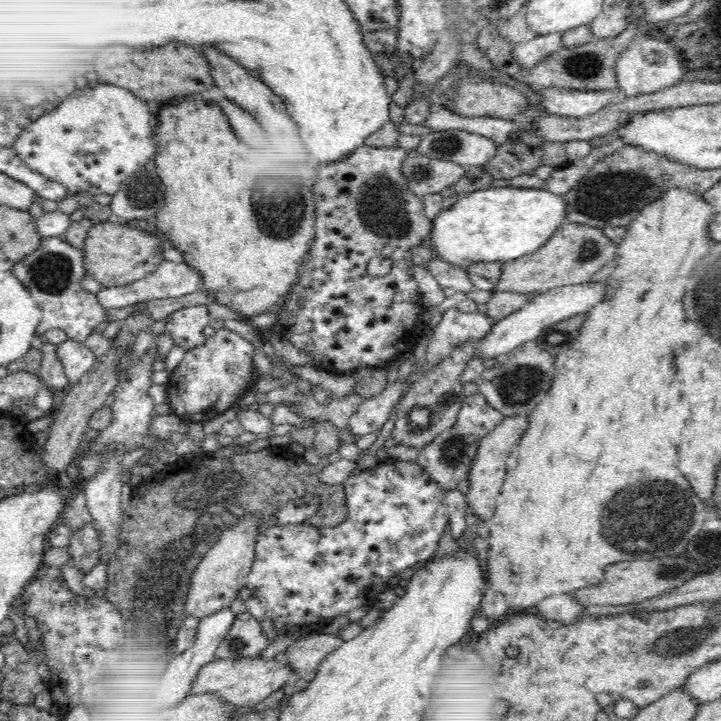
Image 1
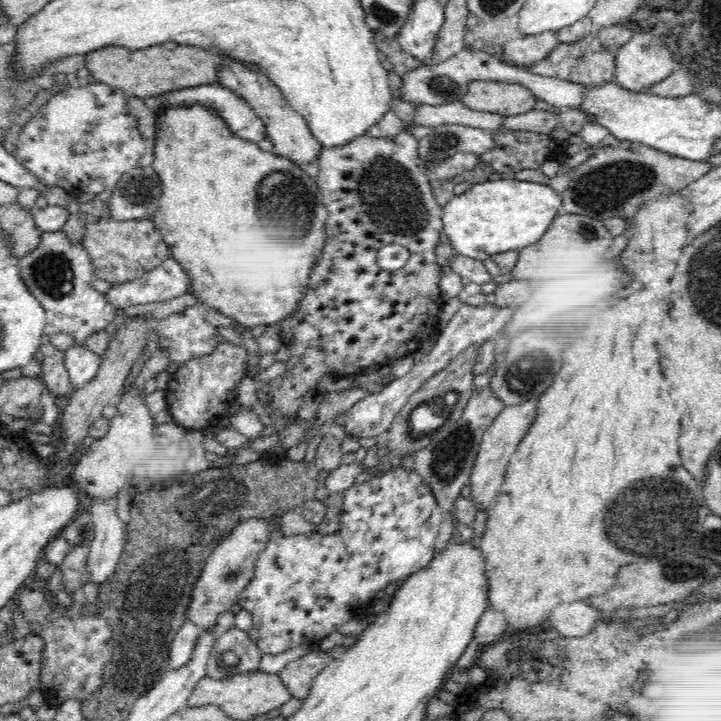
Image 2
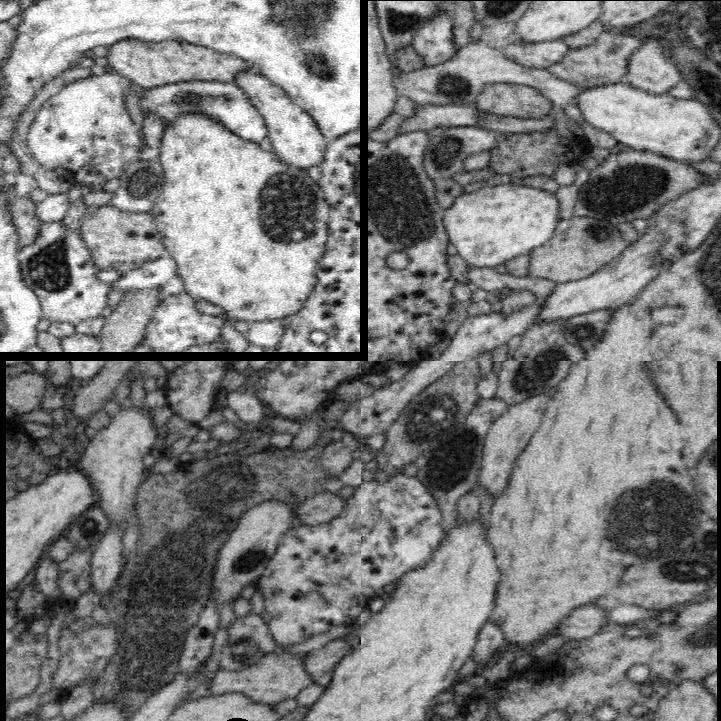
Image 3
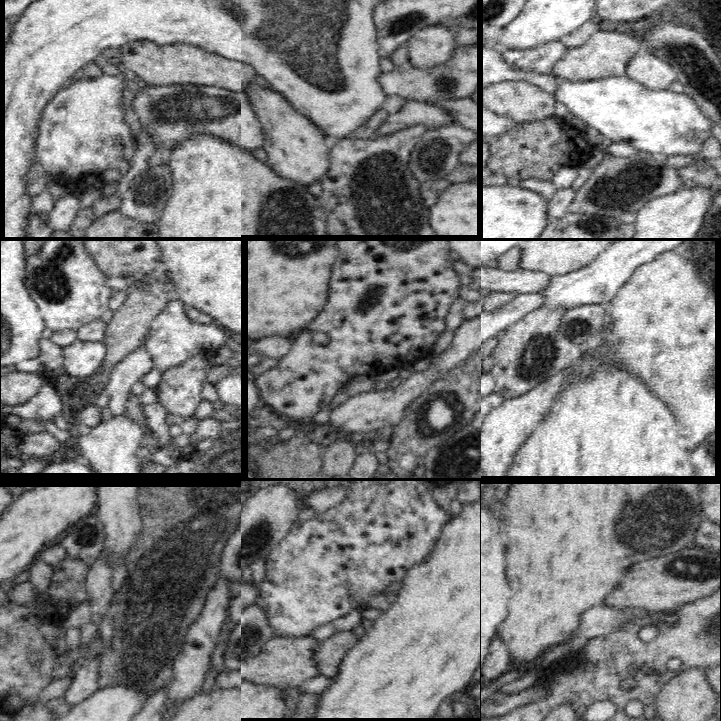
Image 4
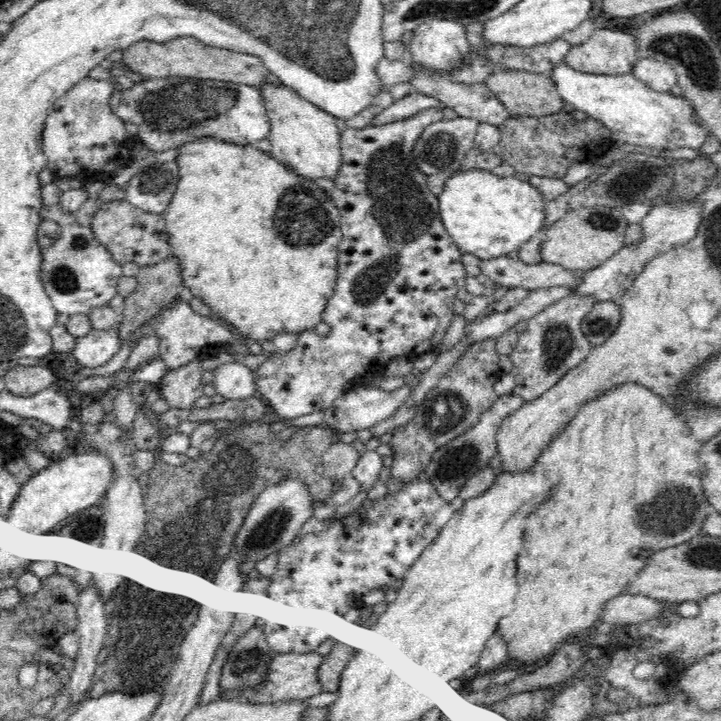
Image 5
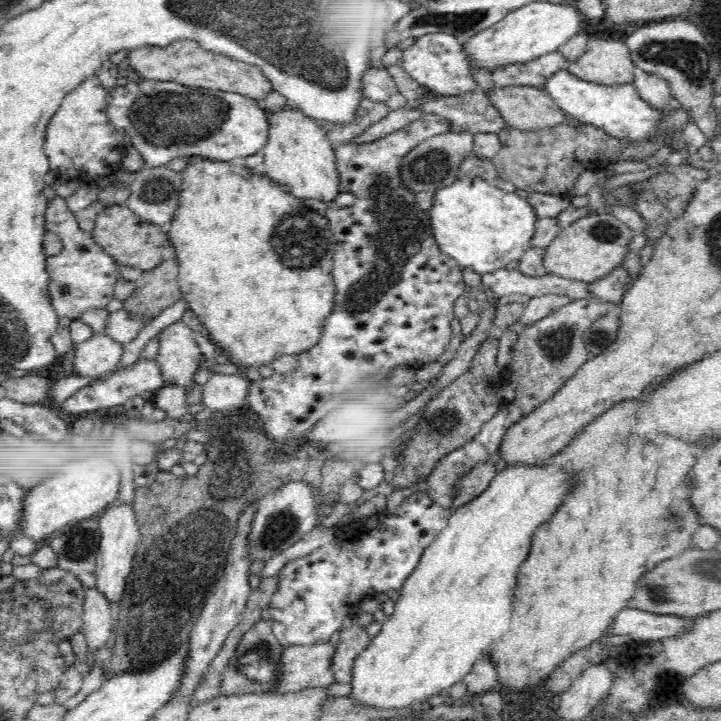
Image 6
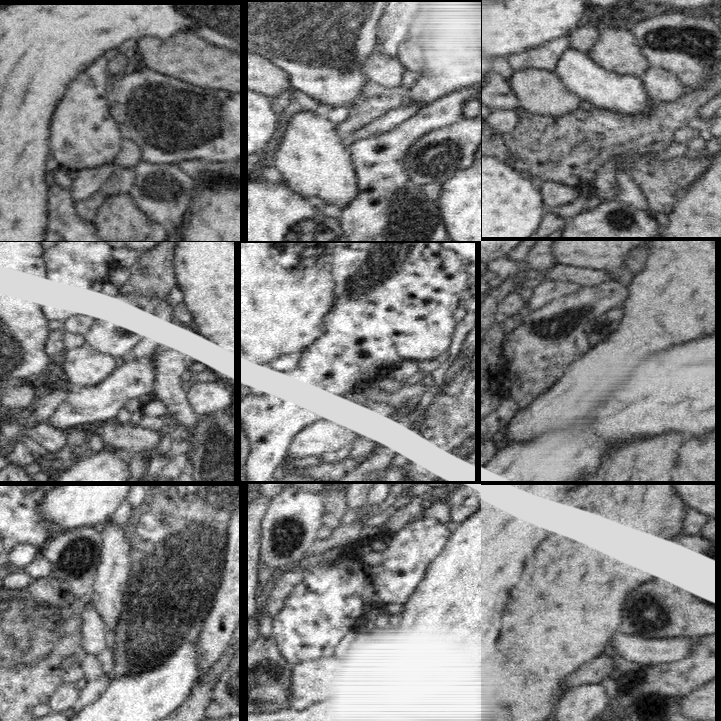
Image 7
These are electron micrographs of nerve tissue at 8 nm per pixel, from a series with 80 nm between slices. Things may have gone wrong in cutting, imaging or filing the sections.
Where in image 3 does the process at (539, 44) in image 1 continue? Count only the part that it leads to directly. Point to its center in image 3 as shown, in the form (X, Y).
(539, 56)

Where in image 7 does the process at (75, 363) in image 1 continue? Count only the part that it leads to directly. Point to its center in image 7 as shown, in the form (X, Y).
(86, 366)

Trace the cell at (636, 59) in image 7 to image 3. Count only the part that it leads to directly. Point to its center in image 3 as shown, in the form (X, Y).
(605, 62)

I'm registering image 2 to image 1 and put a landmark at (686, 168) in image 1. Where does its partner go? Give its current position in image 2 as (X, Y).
(678, 157)

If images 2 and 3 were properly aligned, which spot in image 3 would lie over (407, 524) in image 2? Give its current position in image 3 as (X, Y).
(408, 522)

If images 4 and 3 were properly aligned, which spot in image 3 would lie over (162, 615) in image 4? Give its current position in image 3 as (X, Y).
(164, 618)

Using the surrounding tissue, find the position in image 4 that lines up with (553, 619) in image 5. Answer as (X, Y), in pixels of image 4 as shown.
(546, 634)

